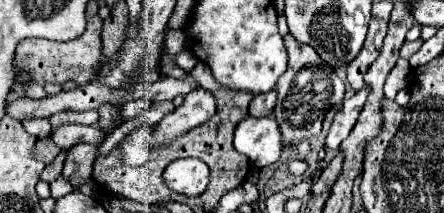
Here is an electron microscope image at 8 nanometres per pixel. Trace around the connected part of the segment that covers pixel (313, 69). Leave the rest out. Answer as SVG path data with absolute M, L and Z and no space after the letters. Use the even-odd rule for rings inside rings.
M291 34L285 36L285 46L289 52L289 66L277 82L277 106L273 116L281 128L283 146L293 146L297 142L319 136L327 110L343 100L345 84L337 76L331 76L331 68L317 56L311 46L299 44Z

